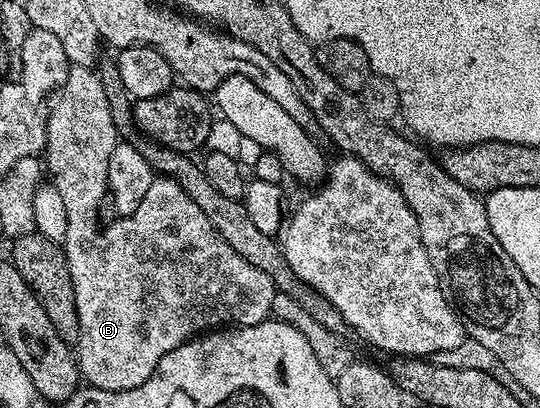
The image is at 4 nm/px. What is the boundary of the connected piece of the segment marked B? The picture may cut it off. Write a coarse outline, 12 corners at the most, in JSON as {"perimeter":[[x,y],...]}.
{"perimeter":[[71,65],[42,156],[85,385],[142,386],[278,289],[153,179],[100,232],[110,102]]}

